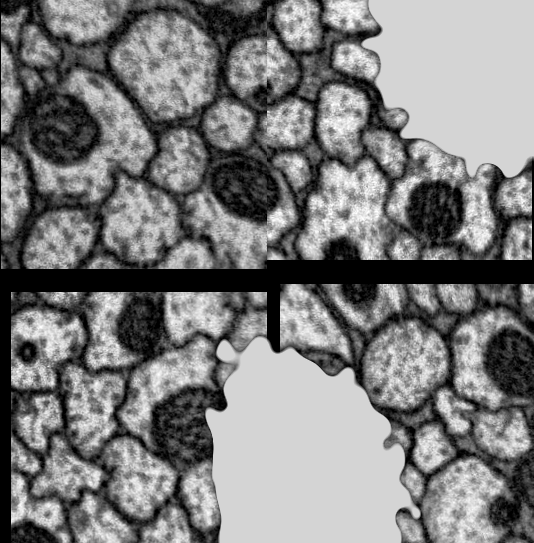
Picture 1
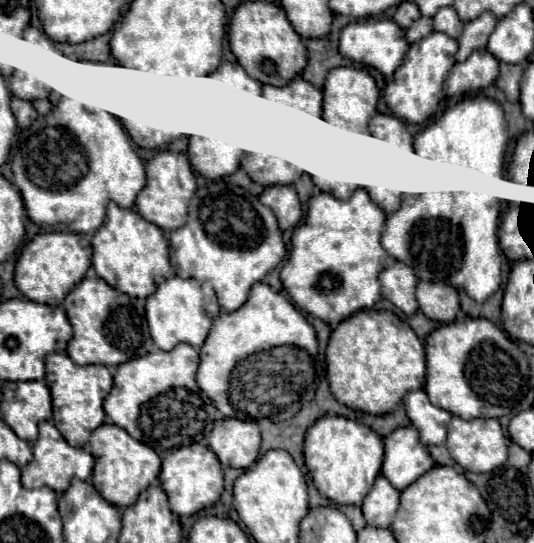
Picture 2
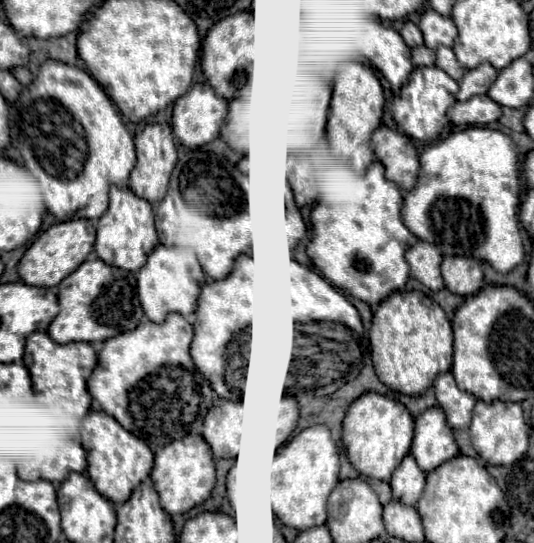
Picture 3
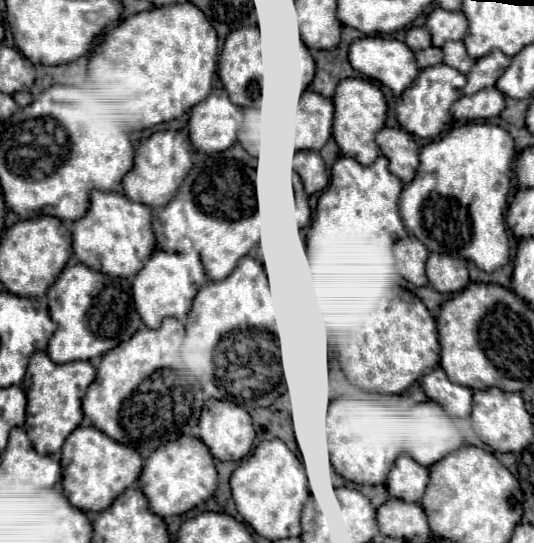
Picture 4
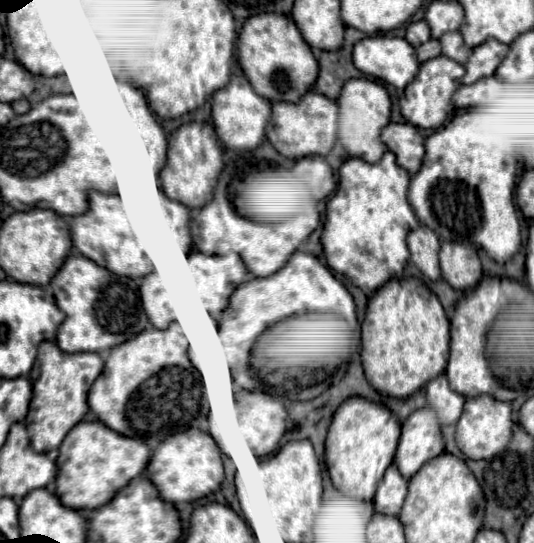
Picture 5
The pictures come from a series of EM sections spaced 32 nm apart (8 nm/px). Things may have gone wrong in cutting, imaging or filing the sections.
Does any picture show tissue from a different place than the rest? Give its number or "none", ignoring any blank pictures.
none

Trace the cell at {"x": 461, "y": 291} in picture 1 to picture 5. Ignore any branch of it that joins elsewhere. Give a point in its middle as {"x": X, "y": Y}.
{"x": 458, "y": 264}

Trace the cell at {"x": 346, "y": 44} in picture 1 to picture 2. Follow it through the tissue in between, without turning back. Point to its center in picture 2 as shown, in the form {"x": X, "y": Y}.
{"x": 375, "y": 43}

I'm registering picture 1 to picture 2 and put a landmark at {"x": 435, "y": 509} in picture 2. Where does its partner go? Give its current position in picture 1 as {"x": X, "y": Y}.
{"x": 462, "y": 495}

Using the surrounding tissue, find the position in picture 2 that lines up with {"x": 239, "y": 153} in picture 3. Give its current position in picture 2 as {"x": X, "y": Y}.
{"x": 260, "y": 186}

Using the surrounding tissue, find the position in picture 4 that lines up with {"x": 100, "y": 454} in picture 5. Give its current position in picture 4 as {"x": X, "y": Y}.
{"x": 99, "y": 459}

